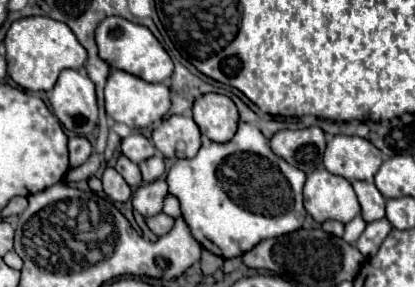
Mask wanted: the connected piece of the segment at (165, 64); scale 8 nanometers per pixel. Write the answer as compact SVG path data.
M106 17L96 29L96 43L98 43L98 53L100 57L112 67L112 69L122 69L126 73L132 73L148 83L162 83L166 81L172 71L174 63L170 55L164 51L160 41L150 33L148 27L132 23L122 17Z

